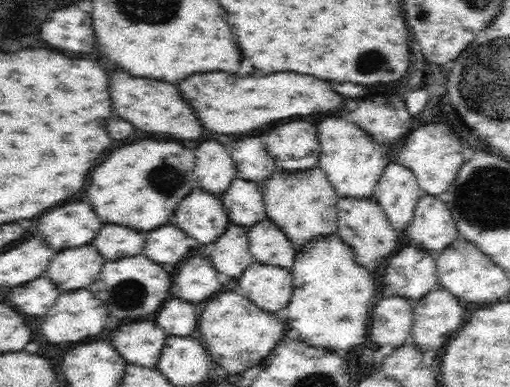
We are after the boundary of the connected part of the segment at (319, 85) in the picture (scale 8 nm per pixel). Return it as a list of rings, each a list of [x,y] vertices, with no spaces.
[[[207,72],[193,74],[177,82],[181,98],[189,102],[195,116],[205,130],[219,134],[233,132],[253,132],[265,124],[275,124],[291,116],[323,114],[323,110],[341,108],[341,96],[329,88],[327,82],[317,78],[307,78],[291,72],[275,72],[269,76],[237,76],[227,72]]]

